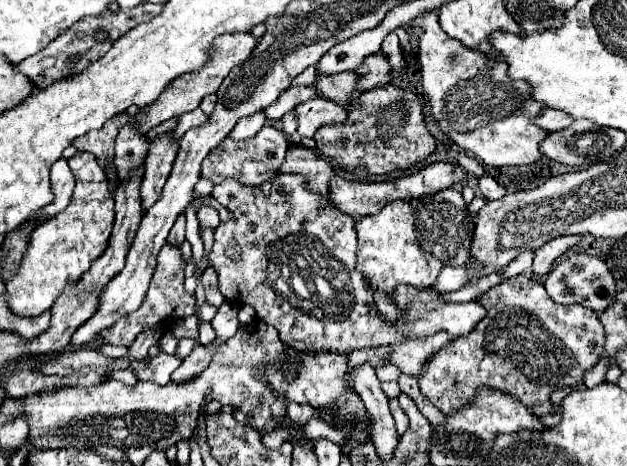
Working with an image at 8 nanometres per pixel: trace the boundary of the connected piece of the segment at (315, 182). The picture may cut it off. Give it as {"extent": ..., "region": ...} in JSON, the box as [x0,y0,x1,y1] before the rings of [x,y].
{"extent":[279,146,336,196],"region":[[[290,146],[288,156],[279,172],[296,172],[302,174],[308,186],[322,196],[328,196],[328,182],[336,176],[336,170],[330,166],[330,160],[314,154],[314,150],[306,150],[302,146]]]}

